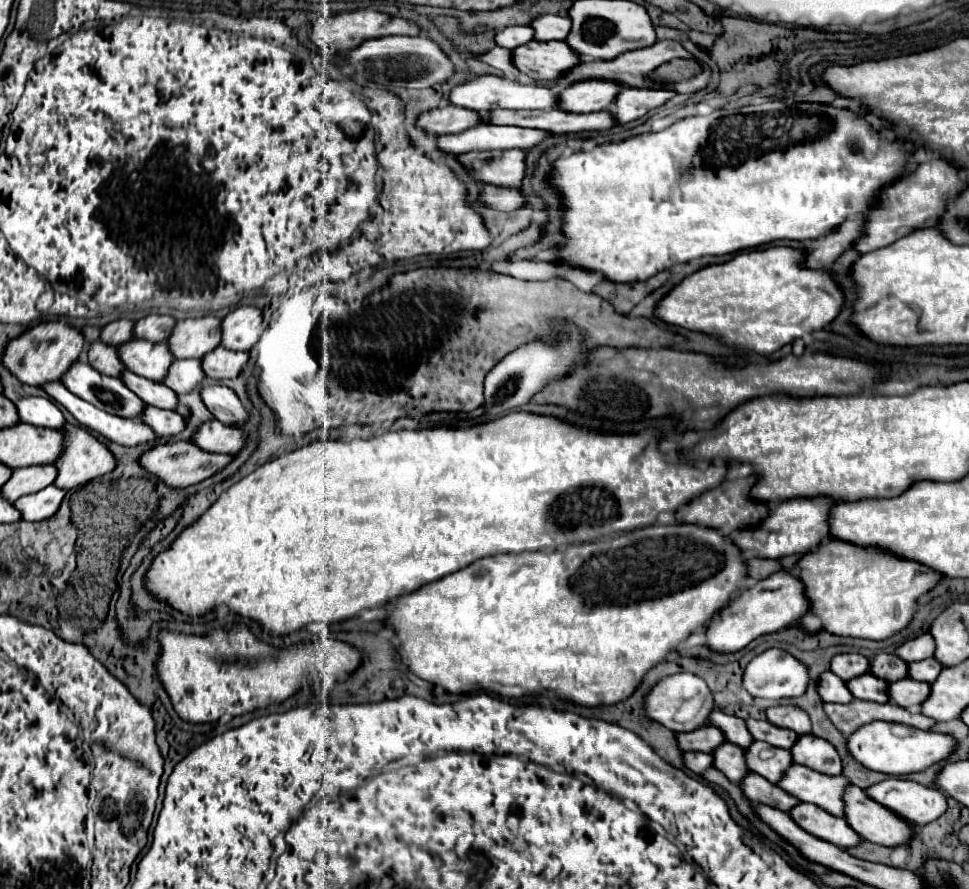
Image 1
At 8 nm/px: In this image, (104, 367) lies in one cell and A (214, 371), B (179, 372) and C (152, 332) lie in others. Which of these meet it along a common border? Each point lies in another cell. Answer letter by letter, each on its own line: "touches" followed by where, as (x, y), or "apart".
A: apart
B: apart
C: apart

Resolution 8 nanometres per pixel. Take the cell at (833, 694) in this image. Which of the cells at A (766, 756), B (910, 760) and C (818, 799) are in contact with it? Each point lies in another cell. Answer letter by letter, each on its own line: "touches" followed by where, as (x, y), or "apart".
A: apart
B: apart
C: apart

